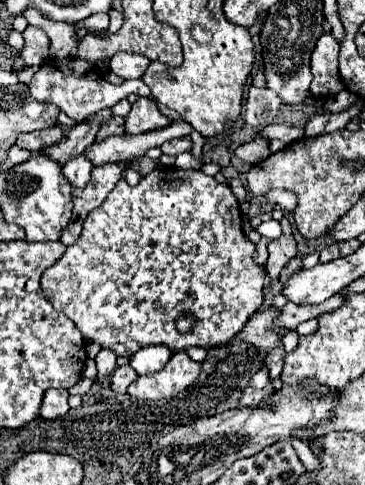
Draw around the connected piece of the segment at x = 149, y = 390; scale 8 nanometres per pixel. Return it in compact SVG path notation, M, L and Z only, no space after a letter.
M175 352L163 370L151 376L139 376L127 392L141 400L171 400L179 392L193 386L199 374L199 362L191 360L185 352Z

